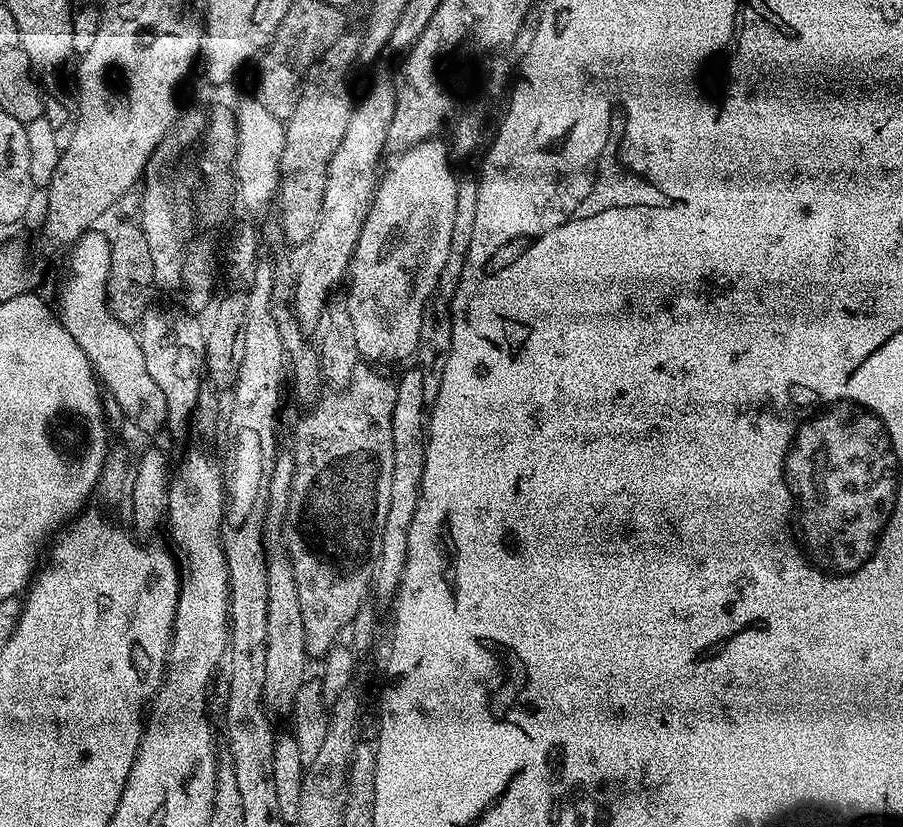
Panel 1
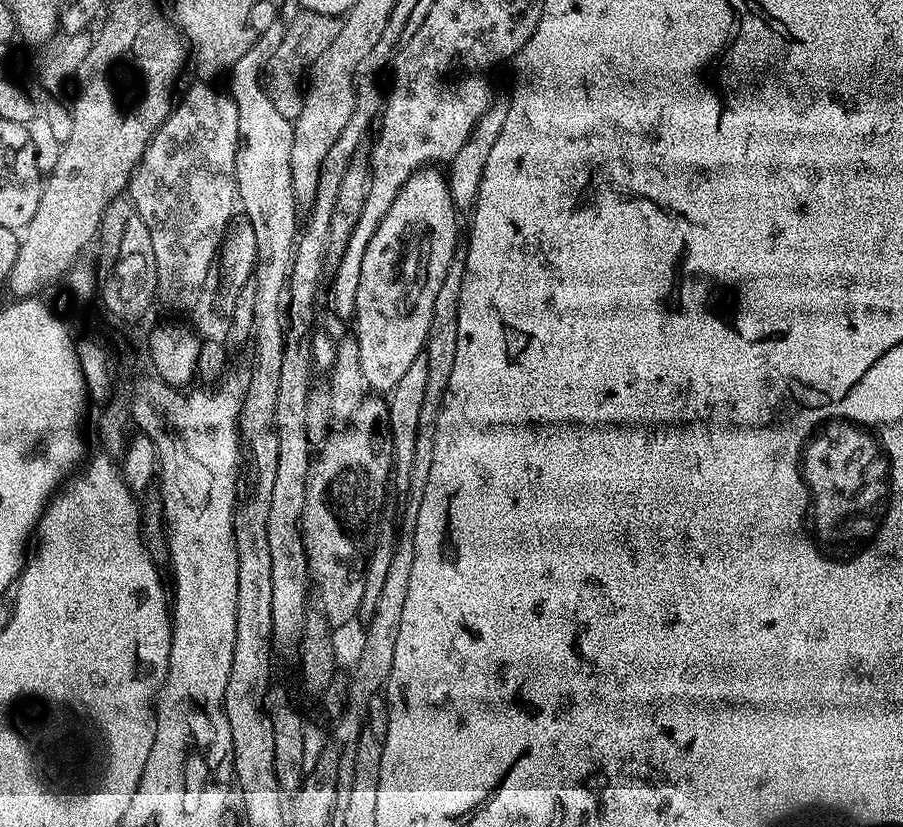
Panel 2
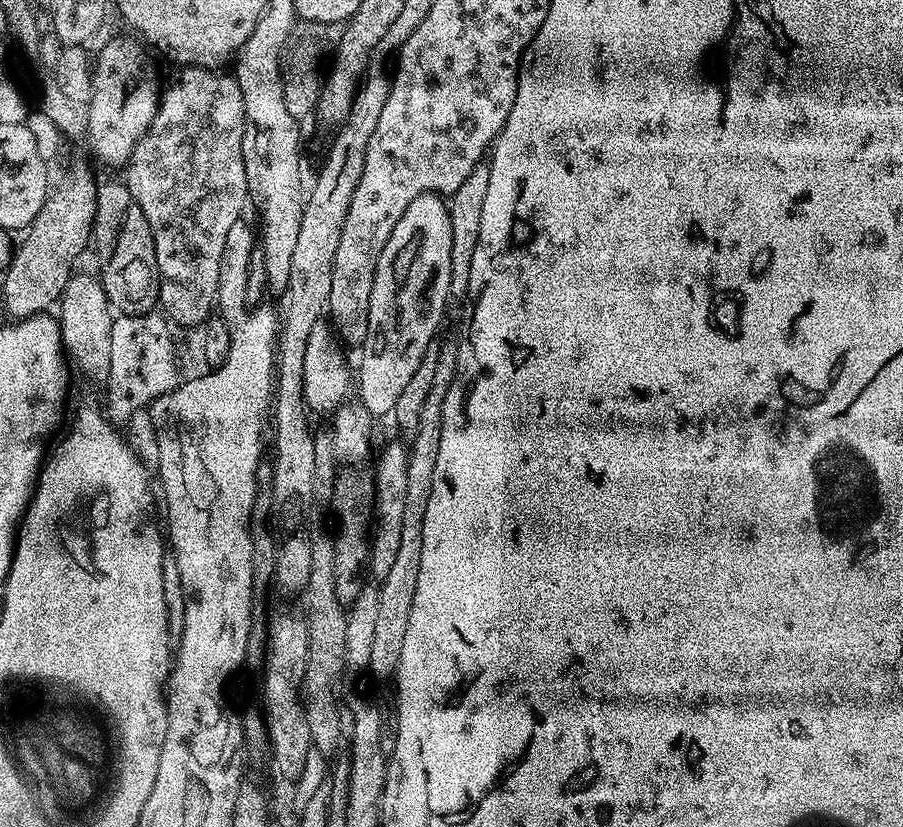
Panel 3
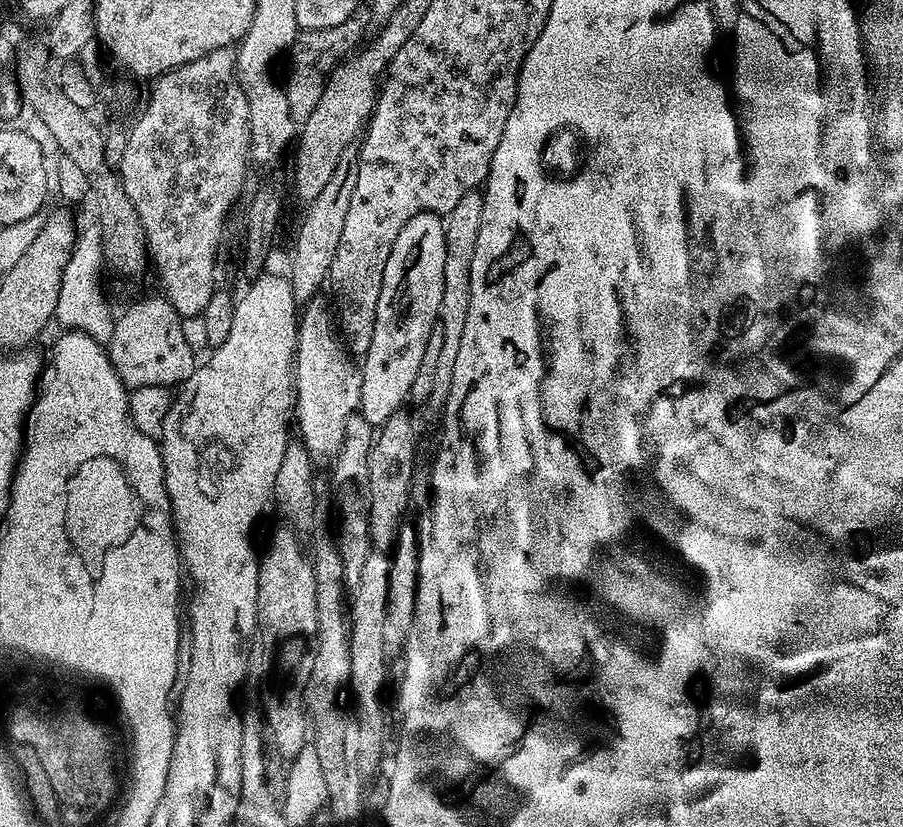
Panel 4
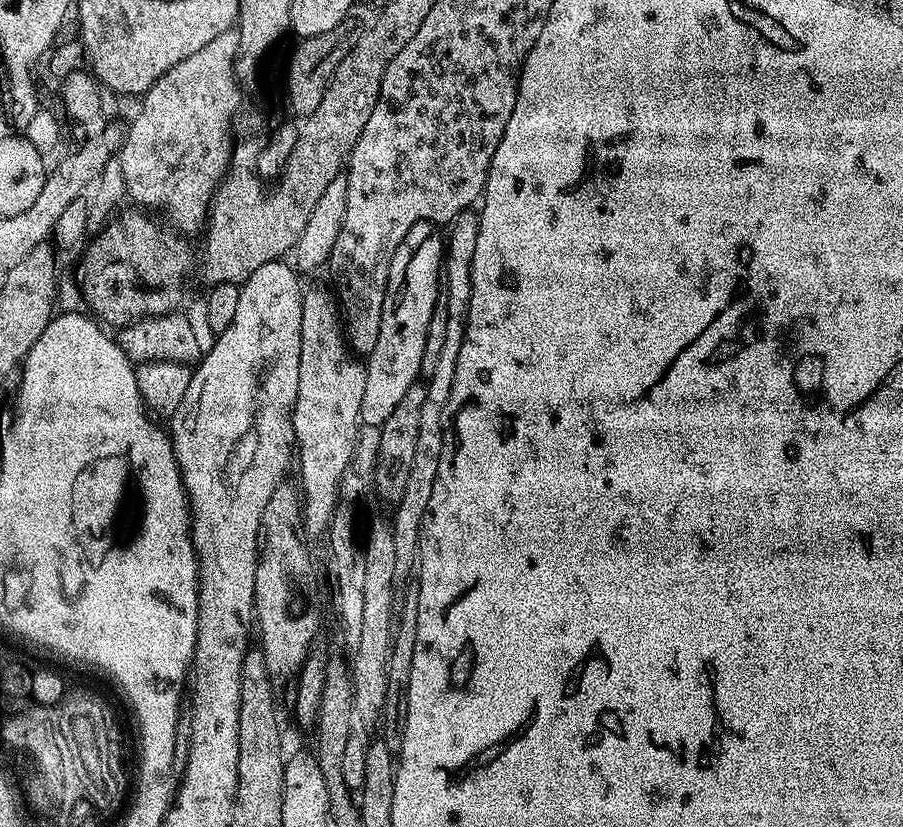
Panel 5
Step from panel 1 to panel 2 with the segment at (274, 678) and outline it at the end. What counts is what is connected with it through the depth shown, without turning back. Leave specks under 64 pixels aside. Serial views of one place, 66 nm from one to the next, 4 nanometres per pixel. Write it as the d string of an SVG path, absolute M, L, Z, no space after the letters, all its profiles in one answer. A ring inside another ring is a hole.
M360 84L356 87L356 105L354 114L350 114L350 122L346 122L346 130L338 134L338 142L330 146L326 158L320 163L320 177L318 178L318 190L310 211L307 213L308 221L303 221L298 232L296 247L292 254L292 270L288 273L286 285L286 335L284 338L284 353L282 354L282 370L278 373L278 395L274 401L274 422L272 427L278 434L278 470L274 477L274 491L270 497L270 518L266 522L266 538L270 542L270 575L272 588L272 610L274 610L274 622L272 626L272 643L275 651L295 653L303 638L303 622L306 605L310 600L310 577L308 574L308 559L306 558L304 543L300 538L300 515L306 496L306 478L308 470L313 462L314 445L308 441L307 426L305 423L306 398L310 389L308 382L308 370L312 368L310 361L310 348L306 341L313 331L312 319L316 316L316 295L319 294L320 274L324 268L326 249L329 243L329 230L331 216L334 214L335 203L338 202L339 184L343 175L346 174L348 165L357 155L356 147L368 128L368 123L373 123L382 108L382 92L372 92L368 84Z

